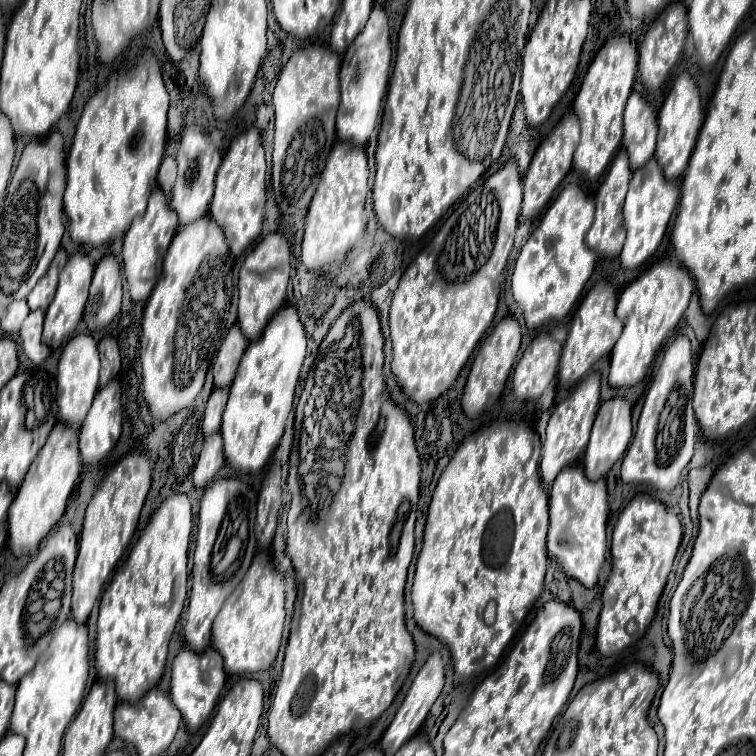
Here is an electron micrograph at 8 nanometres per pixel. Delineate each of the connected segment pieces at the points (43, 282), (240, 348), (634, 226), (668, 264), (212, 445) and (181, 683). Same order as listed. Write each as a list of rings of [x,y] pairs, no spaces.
[[[61,248],[61,250],[57,252],[57,256],[53,258],[53,262],[51,262],[47,274],[37,282],[37,286],[33,288],[33,292],[31,292],[29,298],[27,298],[31,310],[45,310],[45,308],[49,308],[49,304],[51,304],[51,300],[53,300],[53,296],[55,296],[55,290],[57,290],[59,272],[61,272],[61,268],[65,266],[65,262],[67,262],[67,254],[65,254],[65,250]]]
[[[233,326],[219,348],[217,360],[213,364],[213,376],[215,376],[215,388],[229,388],[233,384],[237,366],[241,362],[241,356],[247,348],[247,338],[241,334],[239,326]]]
[[[651,158],[641,170],[633,172],[629,192],[625,198],[625,208],[623,208],[623,224],[627,230],[627,240],[621,252],[623,268],[627,270],[639,268],[657,252],[663,234],[667,230],[667,224],[671,220],[671,214],[677,208],[677,202],[679,202],[679,186],[677,182],[665,180],[655,158]]]
[[[661,260],[623,290],[617,304],[617,314],[623,318],[625,328],[611,352],[611,388],[633,388],[647,376],[647,370],[655,360],[663,340],[675,330],[681,316],[685,314],[693,288],[695,286],[687,270],[681,270],[681,266],[671,260]]]
[[[221,434],[205,438],[205,444],[201,448],[201,456],[199,456],[199,460],[195,464],[195,470],[193,470],[195,488],[199,488],[199,490],[207,488],[213,482],[219,468],[223,466],[223,462],[225,462],[225,456],[223,456]]]
[[[185,648],[177,654],[177,658],[173,660],[173,672],[171,672],[171,700],[181,710],[183,720],[191,734],[195,734],[211,716],[223,686],[225,686],[223,658],[221,658],[221,668],[203,668],[199,654],[189,654],[189,650]]]

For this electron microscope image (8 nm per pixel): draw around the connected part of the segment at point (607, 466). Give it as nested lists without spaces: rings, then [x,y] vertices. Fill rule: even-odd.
[[[621,396],[611,398],[605,404],[601,404],[601,408],[597,412],[597,420],[593,424],[591,440],[585,450],[583,466],[585,466],[587,478],[593,482],[599,478],[605,478],[609,474],[609,470],[613,468],[613,464],[625,454],[629,440],[631,440],[631,404]]]

